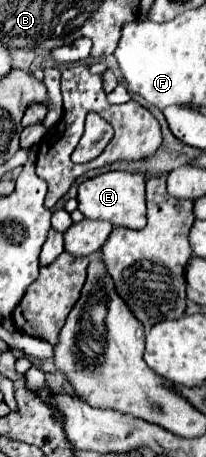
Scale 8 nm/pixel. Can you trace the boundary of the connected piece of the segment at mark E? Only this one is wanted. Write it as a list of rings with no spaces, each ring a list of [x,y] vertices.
[[[110,171],[86,179],[78,187],[78,209],[88,219],[110,221],[114,227],[144,229],[146,227],[146,199],[144,199],[144,175],[142,173],[124,173]]]

